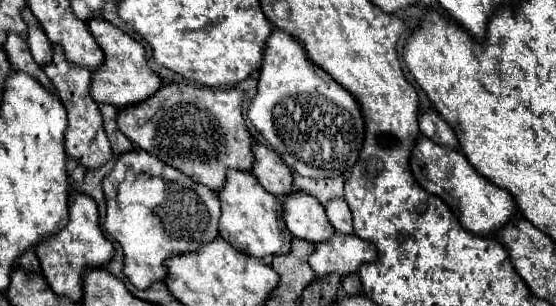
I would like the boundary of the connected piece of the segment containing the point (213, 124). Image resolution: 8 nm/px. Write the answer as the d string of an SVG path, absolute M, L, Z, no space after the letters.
M166 84L148 102L118 112L118 128L136 148L156 154L164 164L190 176L194 182L220 192L226 170L246 170L254 166L252 136L244 122L244 98L238 88L202 88L194 84Z

